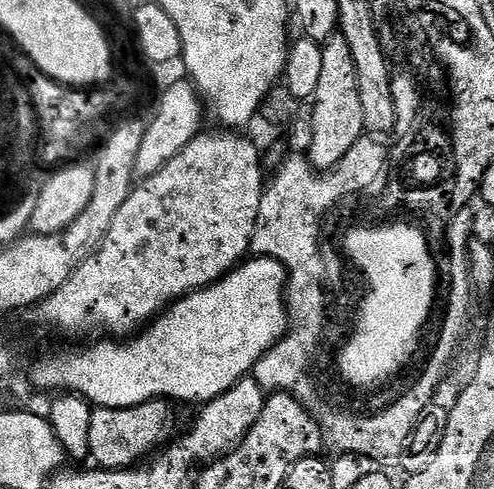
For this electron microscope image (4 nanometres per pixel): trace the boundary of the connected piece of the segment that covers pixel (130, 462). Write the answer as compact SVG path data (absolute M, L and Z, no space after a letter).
M149 400L134 408L94 407L89 447L92 463L108 469L132 468L138 463L136 460L143 459L148 452L156 453L162 447L161 439L164 438L165 427L169 424L168 406L170 407L168 403L161 400Z

